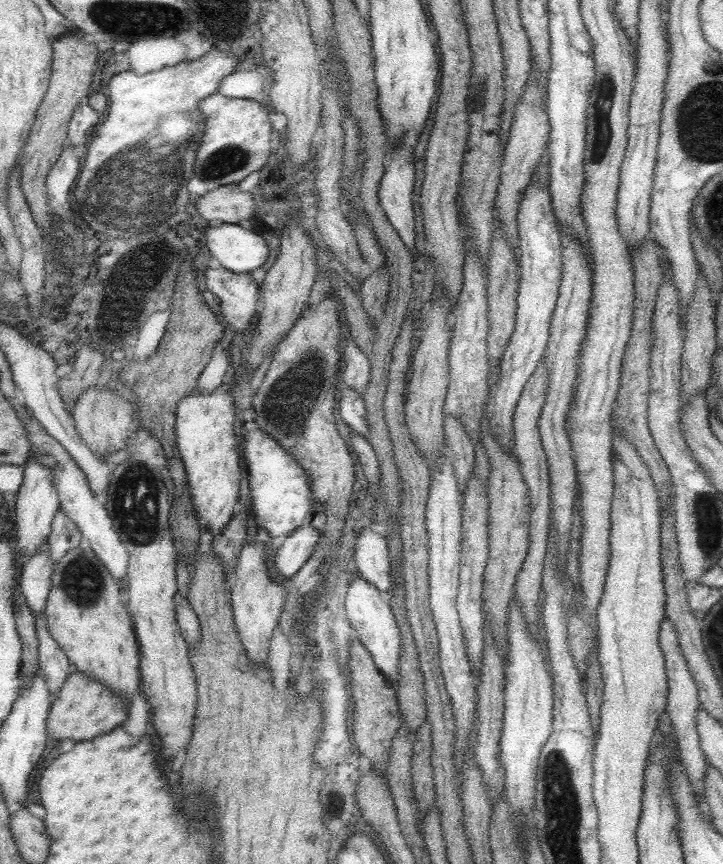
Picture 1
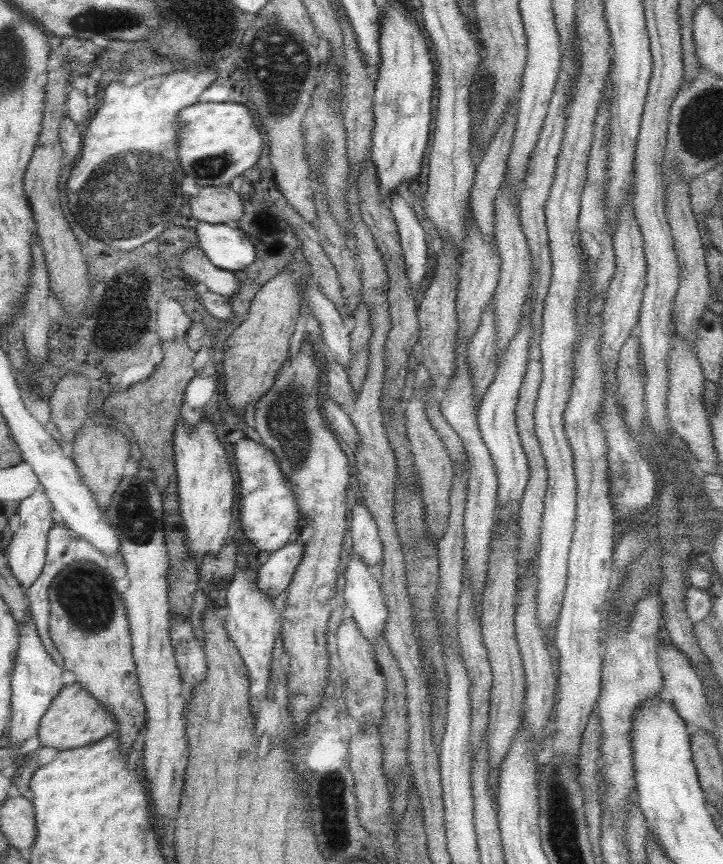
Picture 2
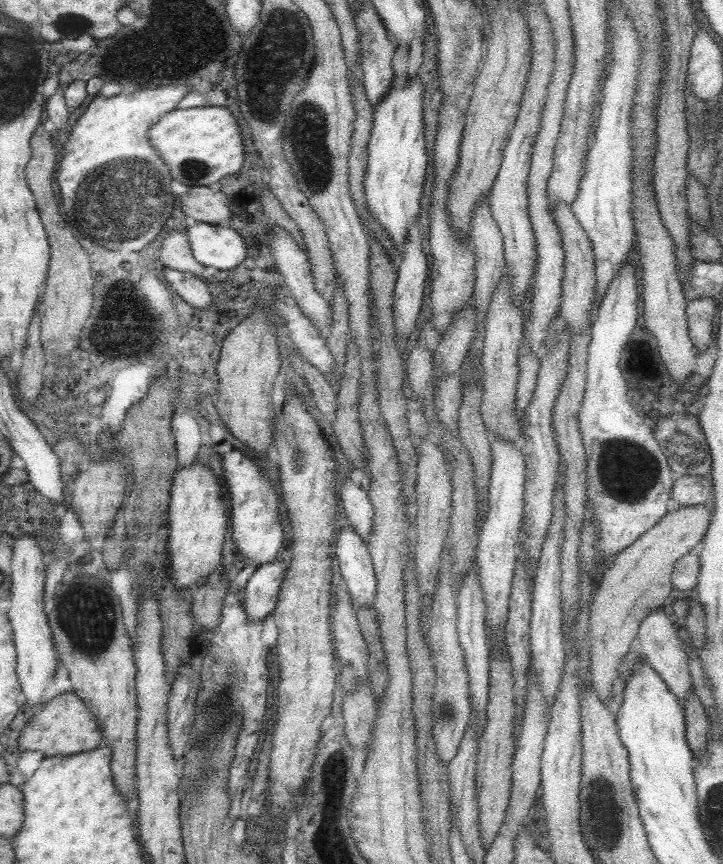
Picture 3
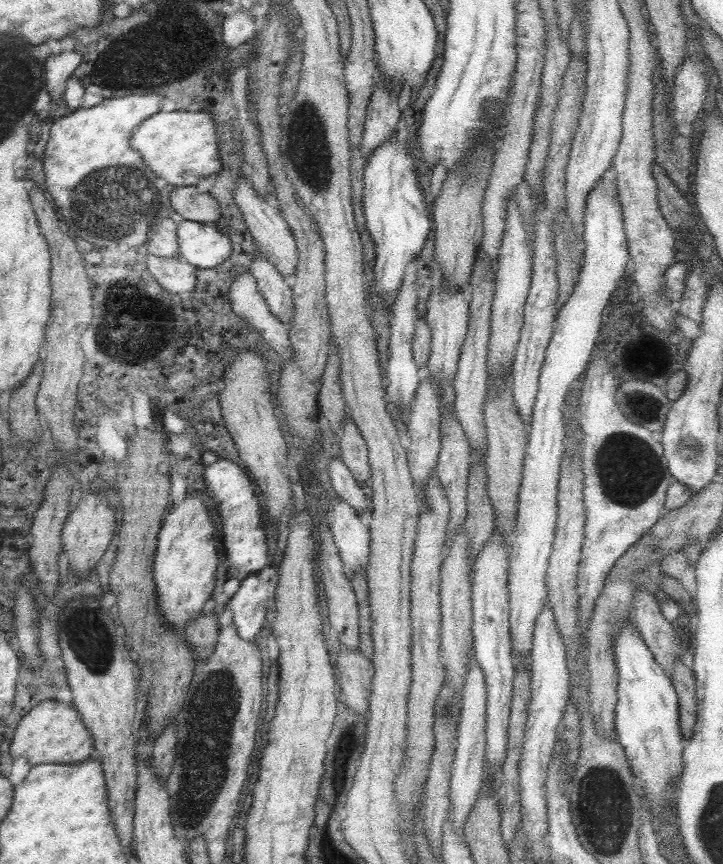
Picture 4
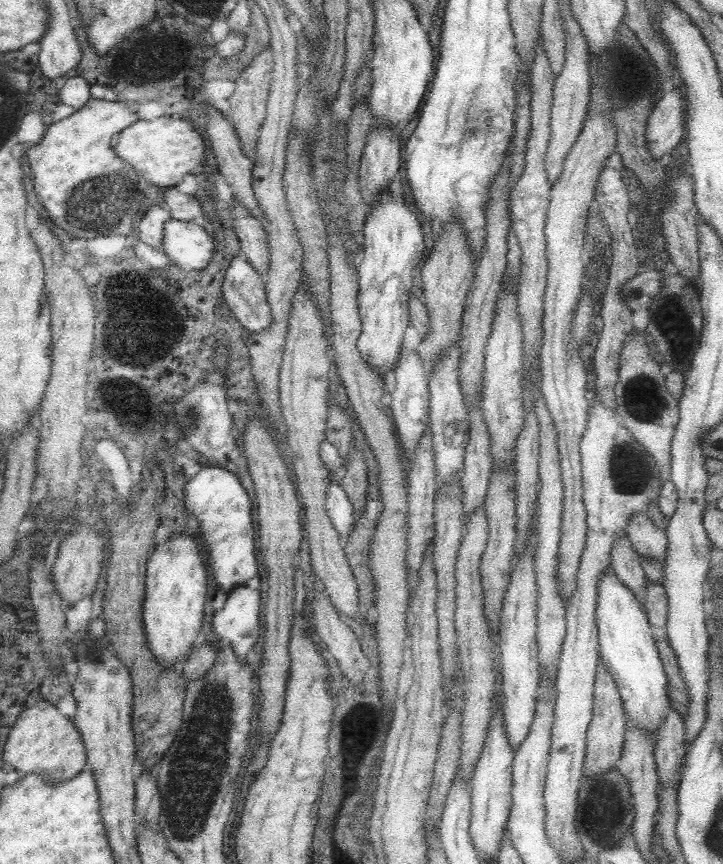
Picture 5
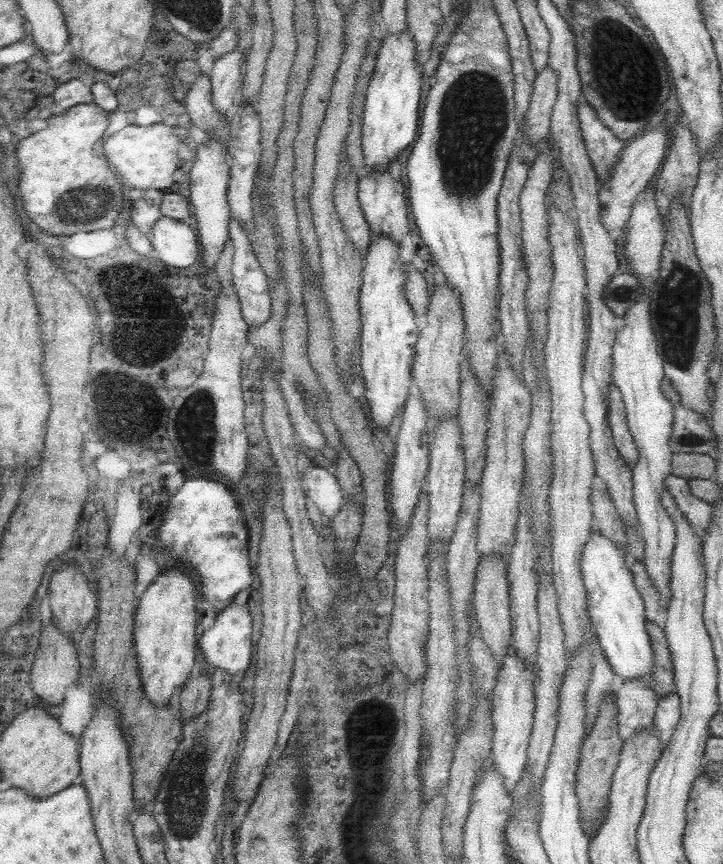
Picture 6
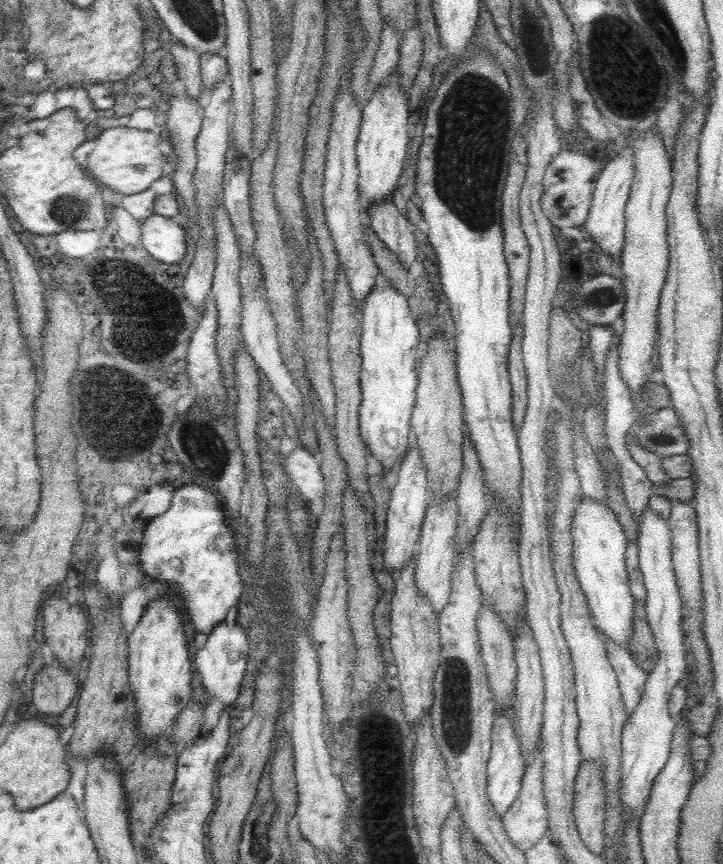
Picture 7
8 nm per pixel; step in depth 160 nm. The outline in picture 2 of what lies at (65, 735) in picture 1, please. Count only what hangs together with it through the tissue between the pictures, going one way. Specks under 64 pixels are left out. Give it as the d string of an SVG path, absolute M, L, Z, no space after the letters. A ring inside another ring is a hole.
M77 683L63 686L51 700L36 730L39 746L54 748L57 751L93 745L96 741L115 733L113 717L86 690Z

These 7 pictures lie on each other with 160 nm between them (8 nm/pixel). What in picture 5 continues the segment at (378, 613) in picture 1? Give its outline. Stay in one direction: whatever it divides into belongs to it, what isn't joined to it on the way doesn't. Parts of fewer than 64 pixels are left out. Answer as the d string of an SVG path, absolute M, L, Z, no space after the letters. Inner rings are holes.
M336 478L331 481L331 484L327 484L329 488L325 492L324 509L335 532L339 535L349 536L356 521L352 511L353 507L351 507L351 503L349 503L343 490L338 486Z

